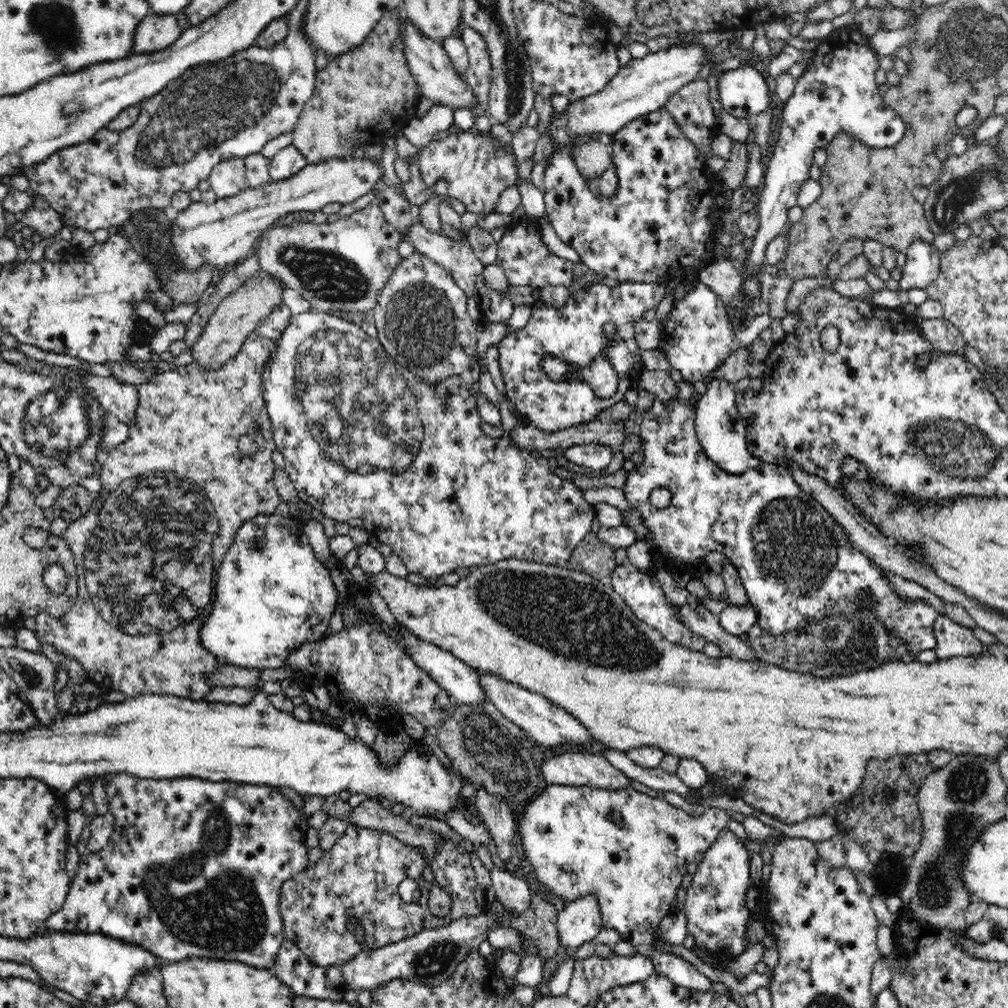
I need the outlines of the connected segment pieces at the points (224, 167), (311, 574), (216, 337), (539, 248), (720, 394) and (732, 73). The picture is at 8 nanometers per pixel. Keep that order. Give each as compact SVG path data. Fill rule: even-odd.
M233 157L219 162L208 178L218 199L225 199L248 187L245 176L245 160Z
M262 513L258 517L251 518L250 521L243 522L236 533L233 544L222 558L220 570L217 570L216 586L213 589L213 606L200 626L200 642L204 645L204 649L212 653L212 656L218 658L221 663L230 663L239 667L258 670L262 668L280 668L283 666L284 661L290 658L290 654L299 649L304 643L320 640L326 634L330 618L332 618L334 608L338 602L339 592L336 591L336 587L330 579L327 566L316 558L300 525L296 525L291 516L284 517L276 513Z
M258 272L258 274L248 278L242 286L233 290L224 298L219 300L219 306L209 316L208 323L196 343L191 346L193 362L200 363L208 369L221 367L228 359L243 348L243 343L247 341L257 329L260 322L274 310L283 304L285 283L268 272Z
M514 224L514 228L506 227L501 240L497 242L496 264L505 271L508 283L512 286L534 286L542 289L546 286L563 285L572 288L574 262L557 258L546 250L536 224Z
M712 379L697 400L694 424L698 442L710 460L730 474L742 474L758 466L759 461L748 452L745 440L745 422L736 410L735 383L726 379Z
M741 65L739 68L723 71L718 82L722 107L732 116L755 118L771 106L771 84L755 67Z

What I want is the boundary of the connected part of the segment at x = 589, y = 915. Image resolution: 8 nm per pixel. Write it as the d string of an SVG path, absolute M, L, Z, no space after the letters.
M592 896L580 898L560 909L556 922L557 944L560 944L563 952L567 950L572 953L584 942L596 938L601 928L596 900Z

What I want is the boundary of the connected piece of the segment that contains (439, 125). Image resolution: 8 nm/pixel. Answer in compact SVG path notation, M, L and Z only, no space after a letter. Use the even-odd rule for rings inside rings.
M434 104L422 117L410 120L400 129L403 135L415 146L428 146L434 134L449 129L453 125L453 108L443 104Z

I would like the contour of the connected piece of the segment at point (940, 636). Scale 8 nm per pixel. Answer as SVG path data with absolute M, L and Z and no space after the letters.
M939 614L935 620L935 651L938 659L980 655L987 647L976 638L973 629L956 624L946 615Z

